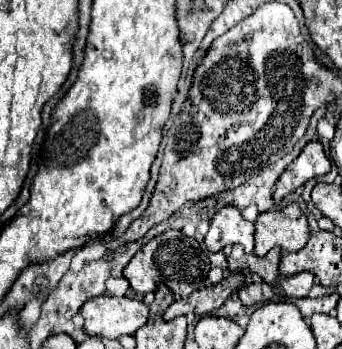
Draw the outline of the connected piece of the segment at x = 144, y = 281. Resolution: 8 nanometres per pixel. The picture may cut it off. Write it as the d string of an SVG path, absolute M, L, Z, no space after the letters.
M170 229L148 241L126 265L124 277L128 279L130 287L138 295L146 295L156 289L158 283L164 283L170 287L170 291L176 297L188 297L192 291L204 289L208 281L210 261L208 261L208 249L200 245L196 239L186 237L182 231Z

